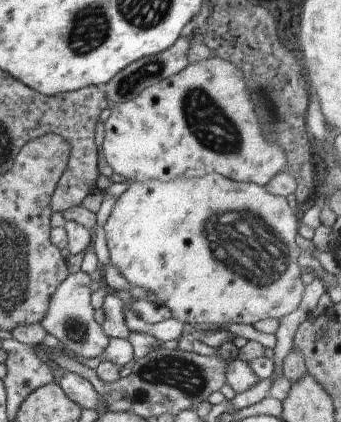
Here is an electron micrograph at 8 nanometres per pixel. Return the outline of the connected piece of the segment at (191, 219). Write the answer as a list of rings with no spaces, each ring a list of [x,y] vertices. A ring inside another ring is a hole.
[[[207,174],[197,179],[132,183],[117,198],[103,229],[110,263],[132,286],[153,291],[179,323],[249,325],[261,319],[280,320],[301,305],[306,285],[299,271],[301,251],[295,243],[297,214],[290,198],[274,196],[256,183]]]

